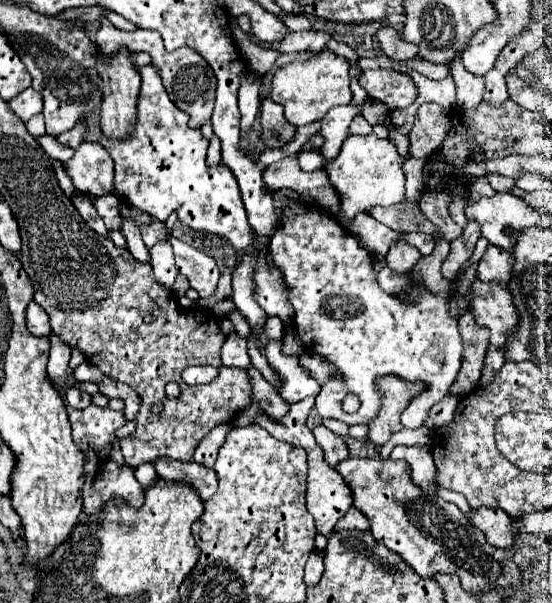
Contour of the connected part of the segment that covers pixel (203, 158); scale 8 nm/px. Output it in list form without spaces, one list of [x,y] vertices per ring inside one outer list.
[[[147,65],[139,67],[139,73],[141,91],[137,101],[137,123],[133,125],[131,135],[127,139],[109,139],[101,133],[99,137],[99,143],[107,149],[115,163],[113,195],[117,195],[121,201],[127,201],[127,205],[153,215],[159,221],[165,221],[171,213],[177,213],[179,221],[191,231],[201,235],[217,235],[229,241],[237,257],[237,265],[233,269],[231,299],[249,323],[261,353],[267,357],[267,363],[281,379],[277,393],[289,405],[309,395],[317,395],[321,387],[317,381],[313,381],[313,377],[309,377],[309,371],[299,365],[299,357],[287,357],[285,353],[281,353],[281,339],[273,341],[263,333],[267,313],[257,305],[257,299],[253,299],[253,273],[259,257],[259,247],[247,223],[241,191],[237,189],[233,173],[229,173],[229,167],[223,163],[219,163],[217,167],[207,165],[209,139],[201,135],[201,129],[189,127],[189,115],[173,105],[157,69],[153,65]]]

